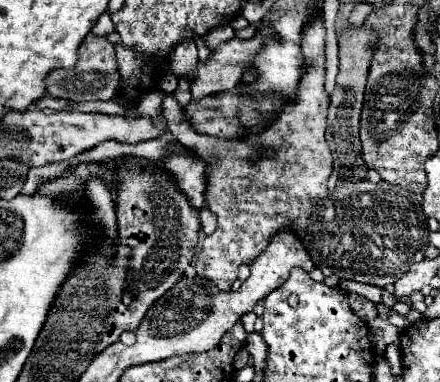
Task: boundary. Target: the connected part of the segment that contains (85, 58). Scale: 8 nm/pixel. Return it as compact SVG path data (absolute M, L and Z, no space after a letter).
M89 33L79 49L79 63L71 69L55 69L47 75L47 93L53 97L75 99L75 101L111 101L117 97L117 89L121 87L115 45L107 37L97 37Z

